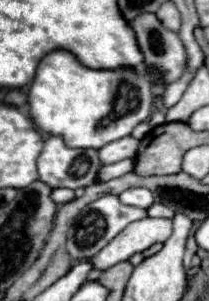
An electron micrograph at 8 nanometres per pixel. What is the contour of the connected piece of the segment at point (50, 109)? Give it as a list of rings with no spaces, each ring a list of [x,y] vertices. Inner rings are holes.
[[[55,49],[47,53],[35,73],[35,79],[29,89],[29,111],[35,121],[35,125],[51,135],[61,135],[67,147],[81,147],[81,149],[101,149],[103,145],[131,135],[133,127],[145,119],[149,119],[153,111],[153,93],[151,93],[151,81],[147,75],[129,69],[129,67],[117,67],[117,69],[89,69],[79,59],[67,51],[67,49]]]

